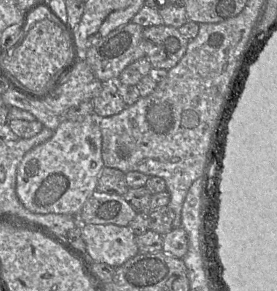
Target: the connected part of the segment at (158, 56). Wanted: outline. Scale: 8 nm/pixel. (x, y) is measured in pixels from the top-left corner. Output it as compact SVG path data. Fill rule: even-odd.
M165 24L144 28L145 57L153 68L169 70L183 57L189 40L178 28Z

